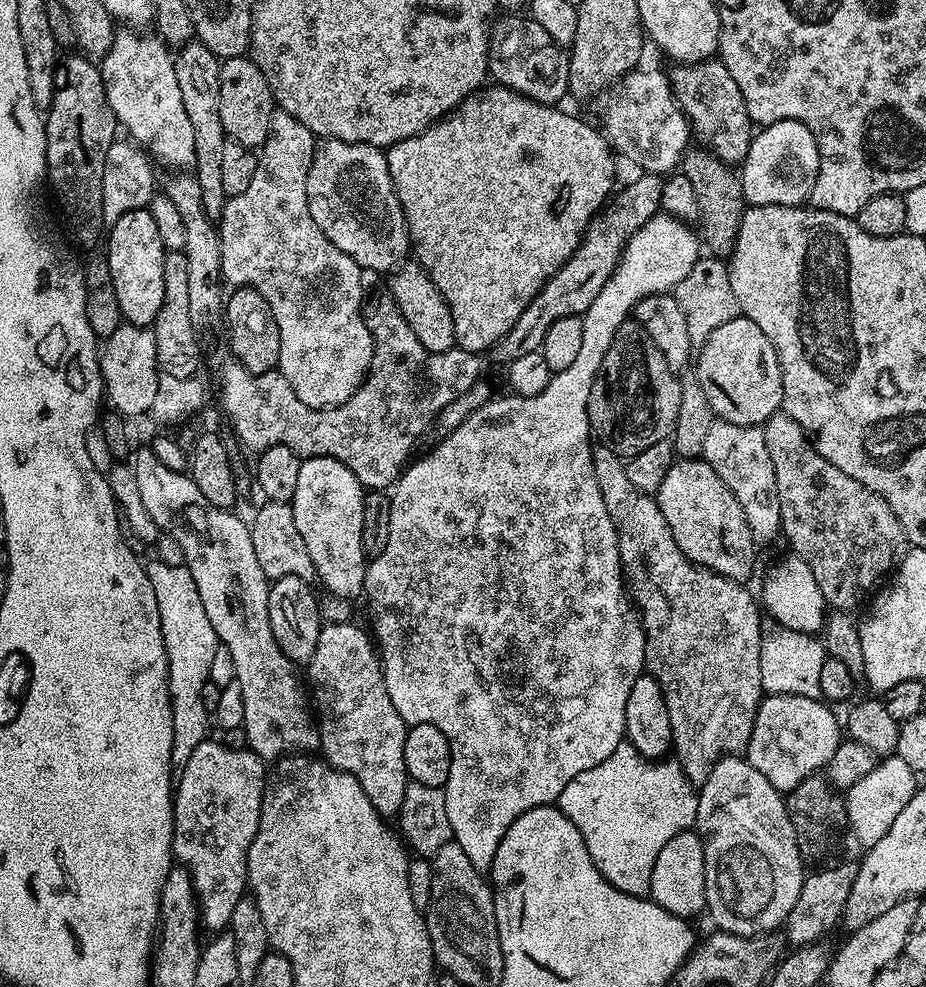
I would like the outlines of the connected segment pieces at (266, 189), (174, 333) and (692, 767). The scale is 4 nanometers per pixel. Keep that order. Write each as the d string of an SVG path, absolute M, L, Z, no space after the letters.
M273 111L268 141L259 149L254 179L242 194L227 197L224 211L218 217L221 277L229 285L258 290L274 310L278 334L282 338L278 371L311 408L336 408L360 389L368 369L372 366L372 335L364 321L364 276L360 264L354 262L310 218L306 194L306 178L316 153L317 137L289 112Z
M165 251L164 281L166 290L162 294L162 307L151 326L156 343L156 362L163 371L174 374L174 378L193 378L200 368L200 340L196 337L197 325L190 318L190 277L183 252Z
M593 447L592 461L598 490L602 490L602 502L606 502L606 510L616 524L620 567L624 570L626 588L644 625L646 672L656 679L658 686L662 686L662 698L670 714L675 759L688 781L701 786L718 761L726 756L740 756L748 750L756 711L766 695L760 665L761 605L755 595L752 597L744 589L743 583L692 563L682 550L678 550L678 542L674 542L674 534L670 534L670 526L666 526L666 518L662 518L662 510L655 499L631 484L630 478L626 478L625 461L611 448Z

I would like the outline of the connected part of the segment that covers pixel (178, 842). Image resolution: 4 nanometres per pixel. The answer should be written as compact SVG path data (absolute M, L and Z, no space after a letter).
M216 738L201 742L198 750L190 754L186 766L179 769L172 805L172 855L192 876L196 902L200 906L200 922L207 931L209 928L209 933L219 934L225 931L232 923L234 906L245 899L250 842L254 842L254 834L258 834L265 791L265 761L248 748L234 750Z

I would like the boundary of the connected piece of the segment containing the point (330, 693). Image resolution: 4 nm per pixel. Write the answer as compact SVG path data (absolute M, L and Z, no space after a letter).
M325 623L318 634L318 646L306 665L307 683L318 713L320 748L327 763L340 772L349 772L366 790L366 798L381 816L391 818L399 813L410 781L404 769L408 728L398 710L394 710L394 702L390 702L382 660L373 641L370 636L368 641L367 634L352 623Z

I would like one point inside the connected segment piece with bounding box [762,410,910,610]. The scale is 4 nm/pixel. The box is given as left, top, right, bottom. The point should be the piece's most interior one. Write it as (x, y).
(849, 537)

